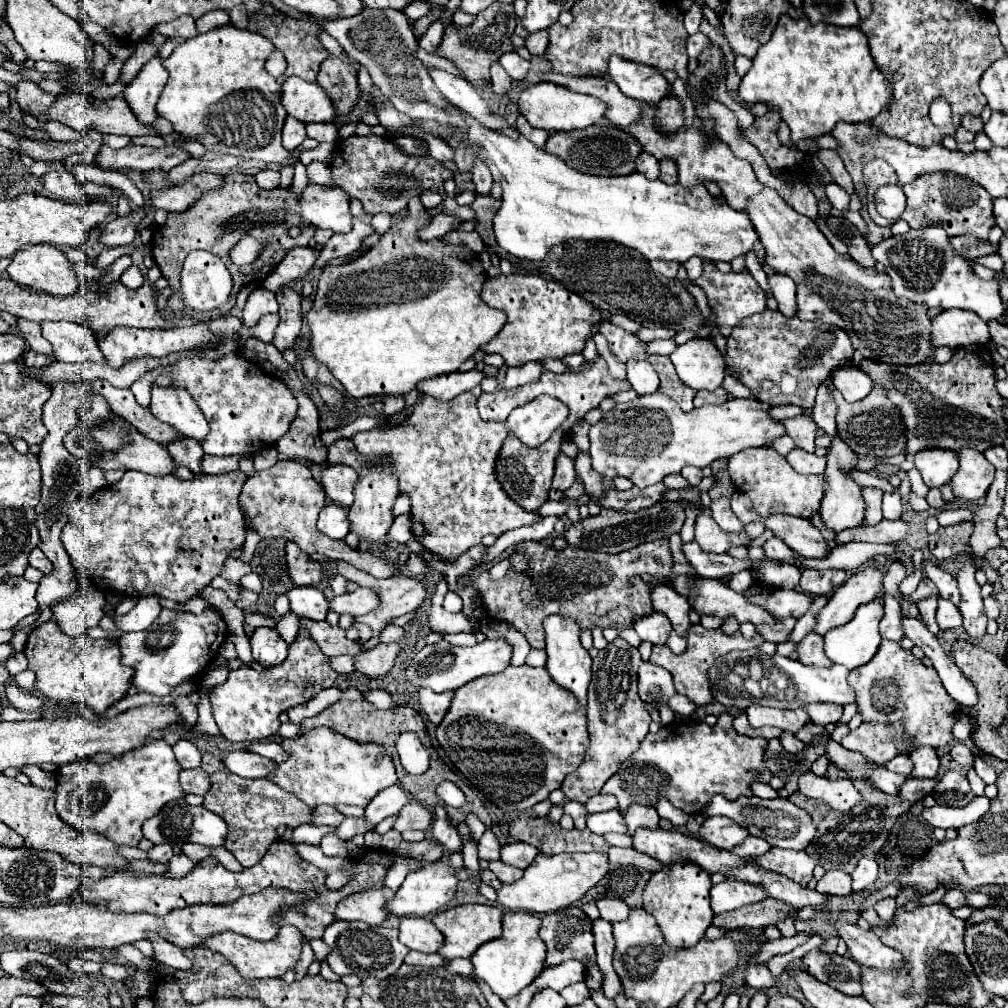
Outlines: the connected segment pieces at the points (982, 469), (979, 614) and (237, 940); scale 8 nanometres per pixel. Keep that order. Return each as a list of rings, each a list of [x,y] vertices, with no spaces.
[[[972,448],[958,450],[960,468],[950,480],[952,494],[960,500],[978,500],[986,494],[990,482],[994,480],[994,466]]]
[[[966,562],[960,568],[958,574],[958,588],[960,588],[960,596],[962,596],[962,604],[958,606],[958,610],[962,612],[964,618],[964,630],[968,632],[968,636],[974,642],[980,642],[980,638],[986,636],[986,622],[988,616],[984,614],[982,608],[982,596],[980,596],[980,586],[974,580],[974,564]]]
[[[282,926],[278,934],[266,942],[258,942],[234,932],[222,932],[222,934],[214,934],[206,938],[200,946],[226,956],[236,966],[240,976],[250,982],[250,980],[262,980],[262,978],[280,978],[288,968],[292,968],[298,962],[302,952],[302,940],[304,936],[298,930],[294,930],[292,926]]]

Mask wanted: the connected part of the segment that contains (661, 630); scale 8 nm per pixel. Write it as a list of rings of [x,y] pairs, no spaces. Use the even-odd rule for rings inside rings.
[[[654,612],[642,620],[638,620],[634,624],[634,630],[638,632],[642,642],[652,642],[654,646],[662,646],[666,644],[672,628],[670,628],[670,620],[666,620],[666,616]]]

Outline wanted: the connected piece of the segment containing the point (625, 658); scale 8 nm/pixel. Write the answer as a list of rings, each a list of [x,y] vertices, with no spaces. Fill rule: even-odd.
[[[616,638],[594,658],[592,682],[588,688],[588,706],[586,706],[590,746],[578,770],[574,770],[562,782],[562,790],[568,800],[586,804],[586,800],[590,800],[594,794],[600,792],[604,782],[618,770],[618,764],[630,758],[632,752],[642,742],[642,738],[648,734],[650,714],[646,712],[636,690],[638,664],[640,664],[640,652],[622,638]]]

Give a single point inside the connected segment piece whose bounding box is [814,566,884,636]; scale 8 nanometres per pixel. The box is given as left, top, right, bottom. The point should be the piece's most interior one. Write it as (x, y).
(865, 585)

